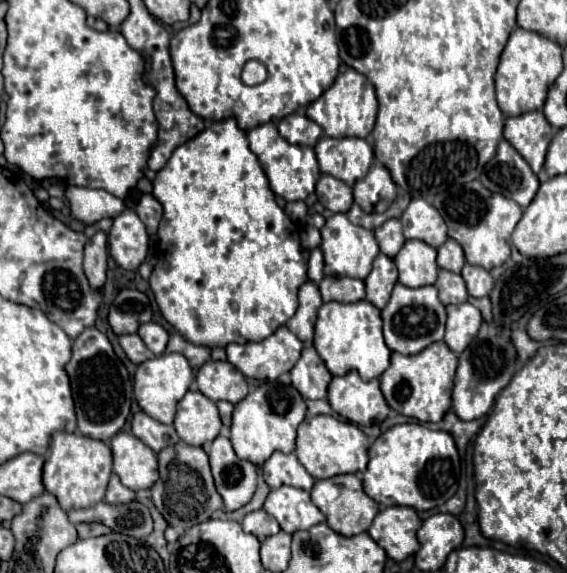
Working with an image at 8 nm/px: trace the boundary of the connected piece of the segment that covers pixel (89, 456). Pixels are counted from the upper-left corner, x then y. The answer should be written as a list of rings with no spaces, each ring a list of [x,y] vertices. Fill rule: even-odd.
[[[80,432],[52,434],[52,446],[44,464],[44,488],[54,494],[66,512],[88,508],[104,500],[106,486],[112,474],[112,450],[92,436]]]

